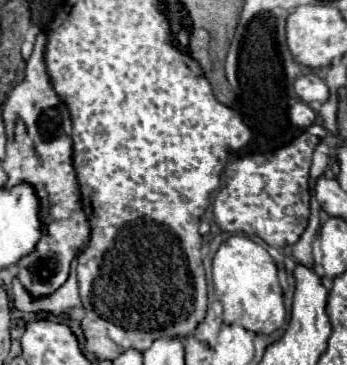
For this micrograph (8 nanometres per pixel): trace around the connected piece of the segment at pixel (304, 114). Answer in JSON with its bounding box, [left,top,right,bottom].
[290,102,316,128]

